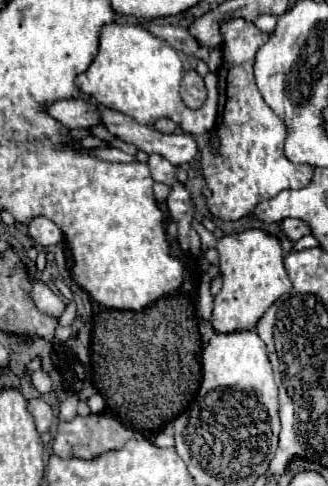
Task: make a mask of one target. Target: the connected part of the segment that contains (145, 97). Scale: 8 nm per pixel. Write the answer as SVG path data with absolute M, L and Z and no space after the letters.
M106 24L100 32L100 48L90 68L76 78L76 86L94 102L132 116L136 122L154 126L158 118L170 118L192 136L208 132L216 124L218 106L218 77L212 72L204 77L206 102L200 110L190 110L180 100L182 60L166 40L154 36L142 26L134 24Z

